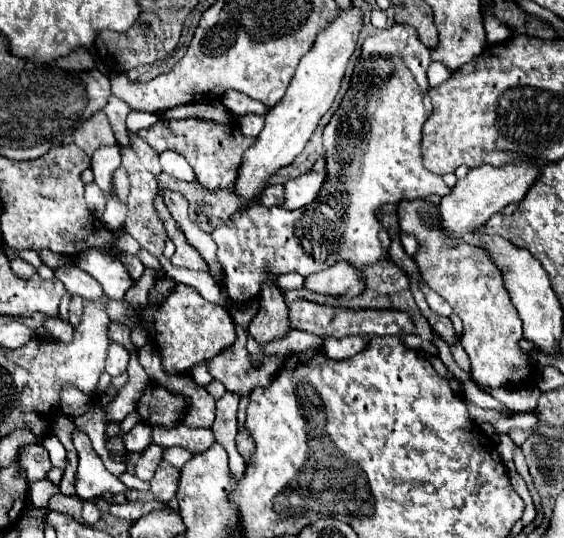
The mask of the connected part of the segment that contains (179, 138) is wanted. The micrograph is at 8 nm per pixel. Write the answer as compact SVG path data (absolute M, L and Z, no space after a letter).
M200 118L158 120L154 126L146 130L138 130L138 136L146 140L148 146L156 152L174 150L182 154L192 164L196 172L196 180L210 190L226 188L235 182L243 153L256 142L256 138L244 136L238 126L220 124L212 120L200 120Z

